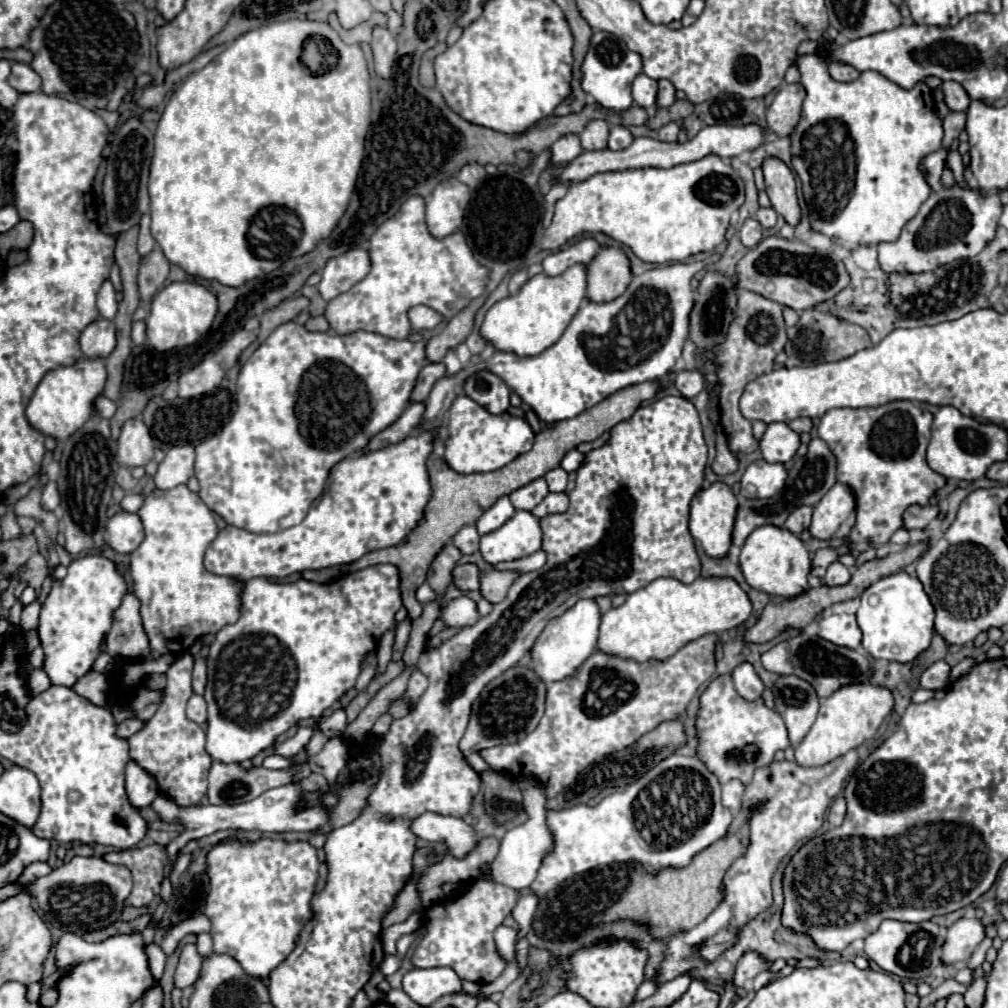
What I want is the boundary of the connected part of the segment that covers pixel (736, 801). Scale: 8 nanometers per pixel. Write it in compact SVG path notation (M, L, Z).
M730 779L722 785L722 803L730 809L740 809L740 797L744 793L744 783L738 779Z

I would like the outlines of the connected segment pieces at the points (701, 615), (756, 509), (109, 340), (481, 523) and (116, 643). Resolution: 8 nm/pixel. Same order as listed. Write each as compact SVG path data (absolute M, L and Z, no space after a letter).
M660 577L660 579L654 579L654 583L648 583L642 591L630 593L628 599L620 607L612 607L608 613L602 615L600 637L598 637L596 649L604 655L630 659L636 663L646 663L652 659L662 661L674 655L688 641L694 641L708 633L722 633L722 631L728 631L746 623L746 619L750 619L750 613L752 613L752 603L748 595L740 589L736 581L728 577L710 577L710 579L698 577L690 585L684 585L672 577Z
M812 439L810 445L808 445L808 453L802 455L802 457L796 457L794 461L794 467L788 471L788 479L786 479L786 485L784 489L774 497L774 499L768 499L768 501L760 501L760 499L740 499L740 505L738 505L738 515L736 515L736 523L734 523L734 547L732 547L732 553L736 555L738 549L744 545L744 541L748 539L748 535L762 527L762 525L776 525L776 527L782 527L784 521L788 519L790 511L802 507L802 505L816 505L836 483L836 465L838 465L838 459L834 455L834 451L828 447L826 441L822 439Z
M96 319L80 335L80 347L86 359L106 359L116 347L116 329L108 319Z
M500 497L478 521L476 521L476 529L480 535L488 535L496 529L500 529L506 521L510 521L514 517L516 509L512 507L508 497Z
M128 593L124 595L120 607L114 611L114 623L108 637L108 653L116 659L132 659L146 655L146 635L142 635L140 603Z

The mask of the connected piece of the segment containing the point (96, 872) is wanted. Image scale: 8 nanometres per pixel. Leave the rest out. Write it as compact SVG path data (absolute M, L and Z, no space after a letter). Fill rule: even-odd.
M74 857L70 863L60 865L50 875L32 885L34 897L40 903L44 921L50 927L84 935L88 931L106 929L122 919L122 909L132 891L132 873L124 865L112 865L102 857Z

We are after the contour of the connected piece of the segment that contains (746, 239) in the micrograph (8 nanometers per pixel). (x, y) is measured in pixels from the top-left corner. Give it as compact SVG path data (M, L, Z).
M746 219L740 227L740 239L746 247L754 247L762 241L762 225L756 219Z

